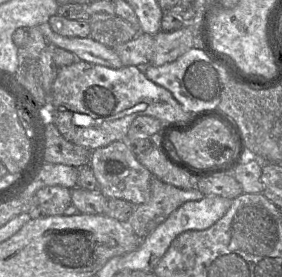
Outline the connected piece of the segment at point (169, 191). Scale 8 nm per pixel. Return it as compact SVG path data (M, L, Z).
M152 175L151 198L147 203L134 205L127 221L128 227L144 239L168 216L187 201L199 201L204 195L197 188L184 190L165 183Z

